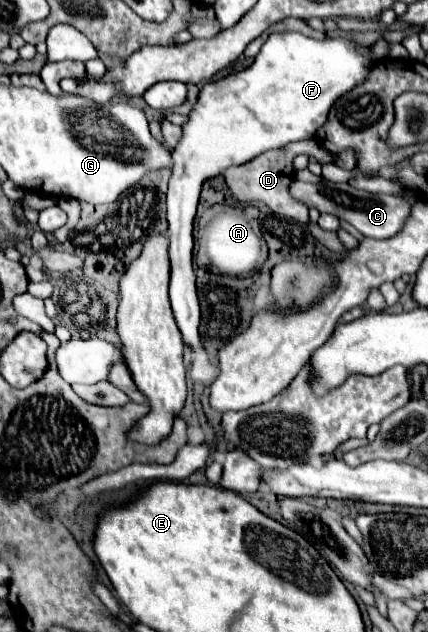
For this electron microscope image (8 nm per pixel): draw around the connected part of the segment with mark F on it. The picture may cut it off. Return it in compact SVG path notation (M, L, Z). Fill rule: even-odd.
M275 33L261 47L253 65L225 79L205 83L199 101L183 125L183 137L173 151L173 175L167 189L169 257L171 257L171 309L183 343L201 349L201 309L193 273L193 219L199 191L205 179L221 175L231 165L243 165L257 155L285 147L281 141L311 139L327 121L331 105L357 83L363 83L373 61L357 53L357 43L335 39L311 39L301 33Z

